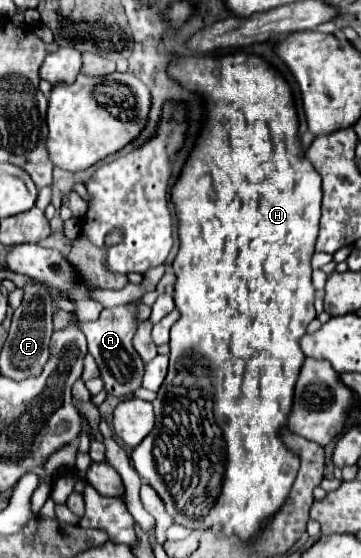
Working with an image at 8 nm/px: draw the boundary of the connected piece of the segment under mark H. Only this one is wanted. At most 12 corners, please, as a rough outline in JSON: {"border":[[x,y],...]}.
{"border":[[287,82],[207,98],[171,196],[169,374],[137,474],[253,542],[315,318],[321,176]]}

